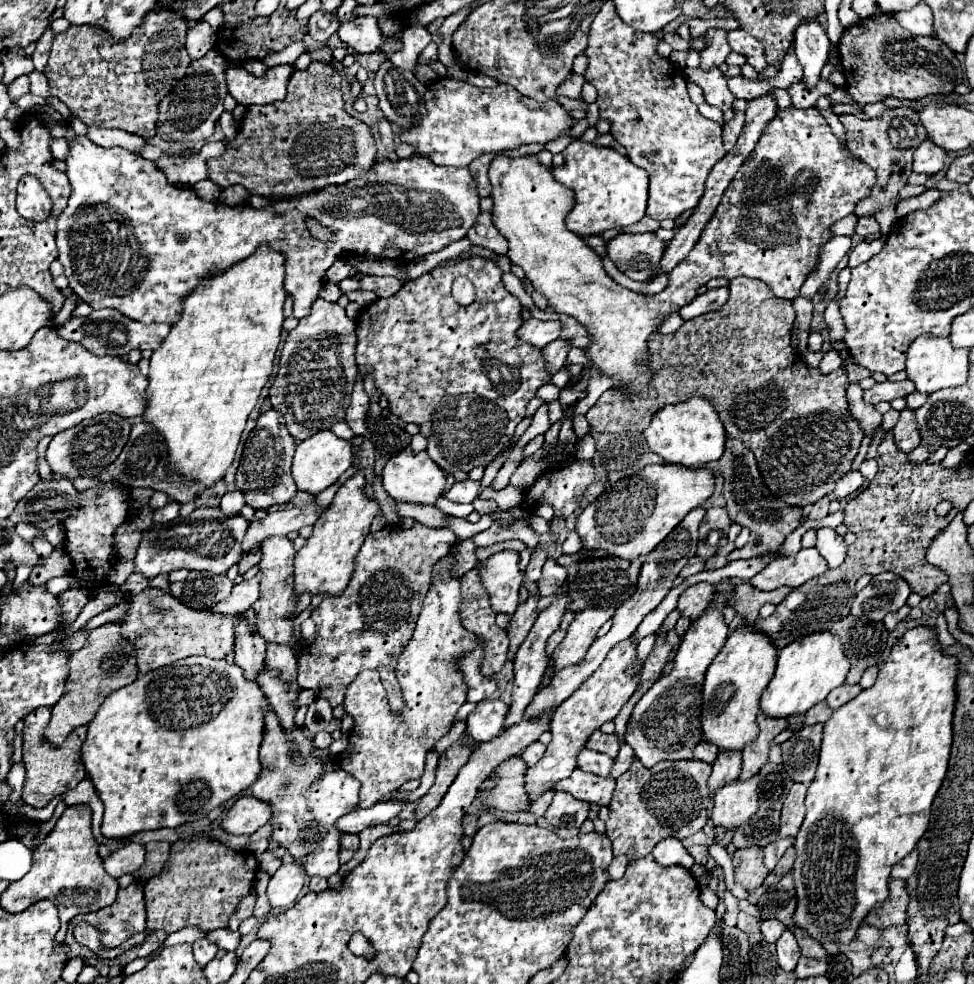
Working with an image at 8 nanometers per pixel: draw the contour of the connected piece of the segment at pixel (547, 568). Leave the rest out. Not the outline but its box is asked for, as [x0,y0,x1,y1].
[538,559,566,595]

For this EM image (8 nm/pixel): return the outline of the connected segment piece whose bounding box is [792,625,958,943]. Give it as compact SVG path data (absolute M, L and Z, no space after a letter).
M918 625L914 629L908 629L900 641L892 647L886 663L882 665L876 683L870 689L864 689L858 697L848 701L846 705L838 707L832 717L824 723L824 737L822 737L822 751L820 751L820 763L816 771L816 779L812 781L808 795L806 795L806 819L800 827L800 833L796 837L796 863L794 863L794 883L796 883L796 895L798 895L798 907L794 915L794 925L808 931L810 937L816 941L822 941L824 937L832 937L840 943L850 943L858 931L858 925L864 921L866 913L884 903L888 897L888 879L890 869L894 863L904 859L920 841L920 837L928 829L930 821L930 807L932 801L946 777L948 771L948 759L950 759L950 747L952 747L952 715L956 707L956 675L958 675L958 659L950 657L942 651L936 629L932 625Z

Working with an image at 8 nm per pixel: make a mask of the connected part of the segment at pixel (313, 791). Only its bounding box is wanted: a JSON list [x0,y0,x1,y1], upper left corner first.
[250,713,360,877]

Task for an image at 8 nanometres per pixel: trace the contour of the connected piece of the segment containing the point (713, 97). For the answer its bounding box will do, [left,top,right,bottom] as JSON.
[684,67,736,111]

